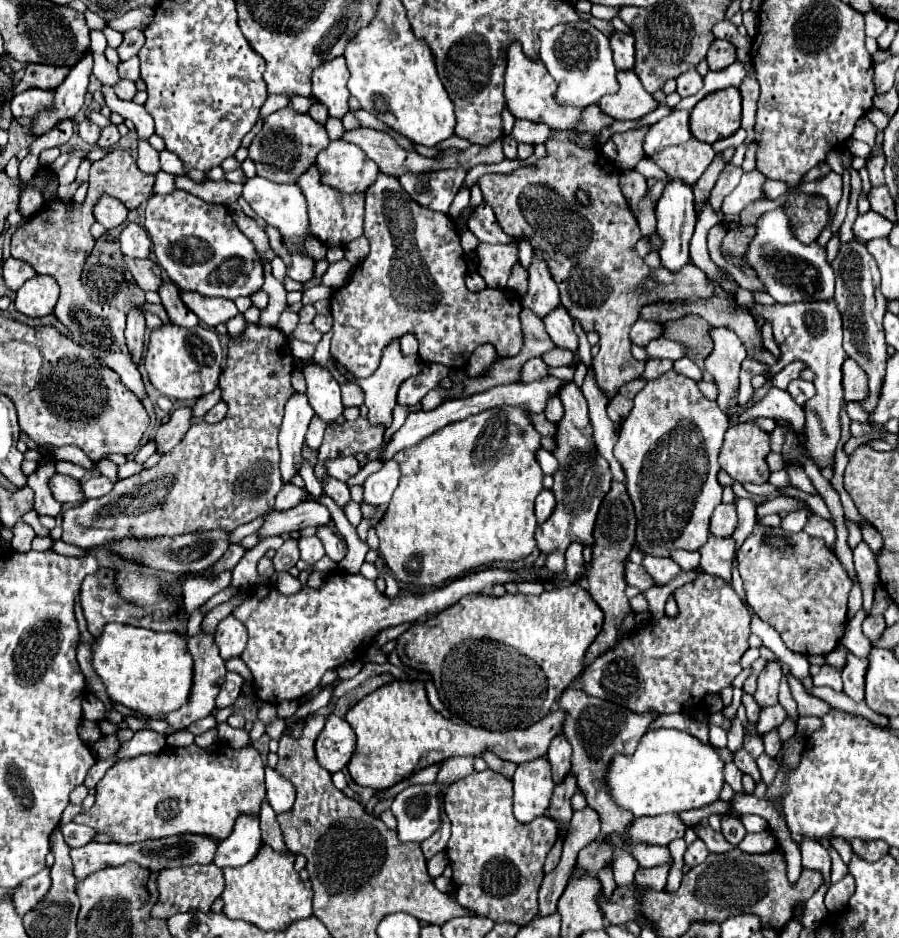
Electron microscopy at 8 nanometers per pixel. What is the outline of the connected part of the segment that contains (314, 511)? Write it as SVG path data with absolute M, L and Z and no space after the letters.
M307 500L297 508L285 512L273 510L271 514L267 514L263 526L257 530L257 536L259 540L263 540L267 536L281 536L283 532L303 530L307 526L327 526L327 524L331 524L331 516L327 508L323 504Z

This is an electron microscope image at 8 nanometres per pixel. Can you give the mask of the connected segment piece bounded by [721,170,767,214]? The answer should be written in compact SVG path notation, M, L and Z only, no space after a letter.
M753 170L753 172L747 172L743 174L739 186L723 200L723 212L727 214L739 214L749 202L755 202L755 200L763 200L763 182L767 178L759 172L759 170Z

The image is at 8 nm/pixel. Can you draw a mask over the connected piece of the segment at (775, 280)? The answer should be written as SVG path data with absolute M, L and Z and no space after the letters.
M781 208L763 214L757 222L757 228L759 228L759 232L753 238L753 242L749 244L745 262L757 272L757 276L765 284L767 292L779 304L829 300L833 296L835 276L833 276L831 264L827 262L825 250L819 248L817 242L813 242L811 246L805 246L799 240L795 240L789 220Z

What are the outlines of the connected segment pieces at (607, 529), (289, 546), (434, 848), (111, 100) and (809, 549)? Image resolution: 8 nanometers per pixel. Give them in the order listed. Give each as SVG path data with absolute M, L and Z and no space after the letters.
M613 482L609 494L605 496L601 510L599 510L599 518L595 524L595 546L593 546L593 562L591 568L587 570L587 590L591 594L591 598L595 600L595 604L599 604L599 608L605 614L603 620L603 628L599 632L599 636L593 640L593 644L589 646L587 654L585 654L585 662L591 664L595 658L599 658L605 650L613 648L621 636L621 622L627 614L631 614L629 608L629 600L625 596L625 588L627 582L623 582L623 572L625 572L625 562L627 556L631 552L631 548L635 546L635 512L633 512L633 504L631 498L627 496L625 484L621 482Z
M287 540L275 554L273 558L273 568L277 572L285 572L289 568L293 568L299 560L299 548L297 548L297 540Z
M443 812L443 824L441 824L441 828L439 828L431 838L427 838L427 840L421 844L423 854L425 854L427 860L429 860L431 856L435 856L437 852L445 850L445 844L447 844L447 840L449 840L449 832L451 832L451 824L447 822L445 812Z
M101 86L101 92L103 92L103 98L105 98L105 104L111 108L111 112L117 112L121 114L125 120L131 120L137 128L137 136L139 138L149 138L155 130L153 130L153 118L151 114L145 110L145 106L139 106L135 102L123 102L115 96L113 88L111 86Z
M755 526L753 534L741 544L737 552L737 562L747 592L747 602L763 622L771 624L781 634L789 650L805 656L829 654L835 650L847 622L847 596L851 590L851 578L845 574L845 568L823 540L811 538L805 532L791 534L783 530Z

